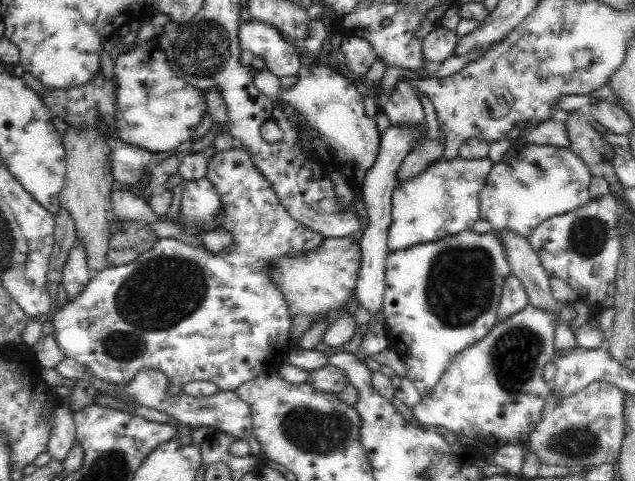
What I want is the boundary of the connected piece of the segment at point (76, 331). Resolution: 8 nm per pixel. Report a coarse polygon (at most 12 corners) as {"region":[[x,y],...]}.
{"region":[[241,144],[228,251],[159,240],[51,321],[64,356],[221,391],[286,362],[267,264],[317,248]]}

